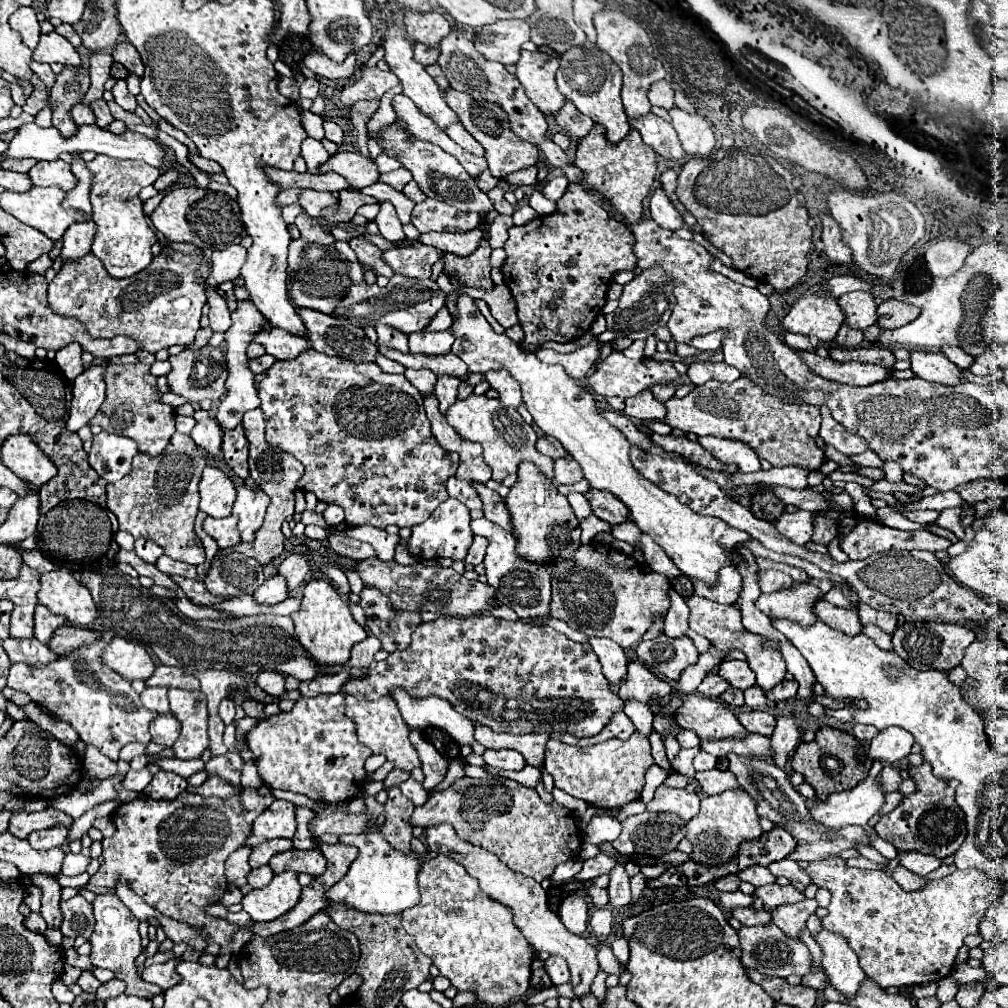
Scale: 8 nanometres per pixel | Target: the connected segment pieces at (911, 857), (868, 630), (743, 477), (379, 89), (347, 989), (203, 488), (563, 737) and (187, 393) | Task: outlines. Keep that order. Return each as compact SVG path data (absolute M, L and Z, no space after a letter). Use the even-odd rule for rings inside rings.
M902 851L898 853L898 861L900 865L904 865L908 871L918 873L918 875L928 875L930 871L940 867L940 859L934 855L926 855L920 851Z
M868 625L868 627L862 627L862 633L868 635L880 649L884 651L892 651L892 637L884 631L880 631L880 627L876 625Z
M784 467L784 469L770 469L770 471L758 471L758 473L736 473L736 479L732 483L776 483L790 489L804 489L808 473L802 467Z
M362 69L362 75L354 81L354 85L347 86L340 93L340 101L346 107L352 107L356 101L362 99L380 99L388 89L398 85L398 77L390 71L380 69Z
M350 975L348 979L344 979L338 987L336 987L336 991L338 991L338 995L340 997L348 997L348 995L352 995L358 987L360 987L360 983L362 983L362 979L360 979L360 975Z
M208 465L200 481L200 511L210 517L228 517L236 499L234 481L220 469Z
M616 713L614 719L608 723L608 727L604 727L604 731L600 735L594 735L594 737L586 737L586 739L576 739L572 735L567 733L551 733L550 738L558 739L558 741L564 741L564 743L570 743L570 745L580 745L580 747L590 747L590 745L596 745L596 743L602 743L602 741L608 741L608 739L630 739L630 735L636 731L634 723L626 717L626 713Z
M202 347L198 351L182 351L180 355L168 357L172 371L166 375L168 379L168 387L172 393L184 397L188 403L200 403L204 399L216 401L226 393L224 381L226 381L226 363L224 363L224 355L218 347Z

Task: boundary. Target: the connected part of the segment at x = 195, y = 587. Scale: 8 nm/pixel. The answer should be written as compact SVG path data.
M174 575L176 583L180 583L180 589L186 593L186 597L192 601L192 603L198 603L198 605L216 605L216 603L222 603L224 597L214 597L208 593L208 589L204 587L202 581L198 579L186 579L186 577L178 577Z

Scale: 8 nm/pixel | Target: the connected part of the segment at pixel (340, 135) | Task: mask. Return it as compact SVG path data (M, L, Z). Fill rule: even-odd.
M330 119L323 121L323 127L325 131L325 138L336 143L340 146L344 141L344 133L342 129Z

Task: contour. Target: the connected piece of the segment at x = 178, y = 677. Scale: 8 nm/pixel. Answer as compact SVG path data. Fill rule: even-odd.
M158 665L152 677L148 677L146 687L178 687L178 689L200 689L200 681L194 675L184 673L178 667L168 667L168 665Z

